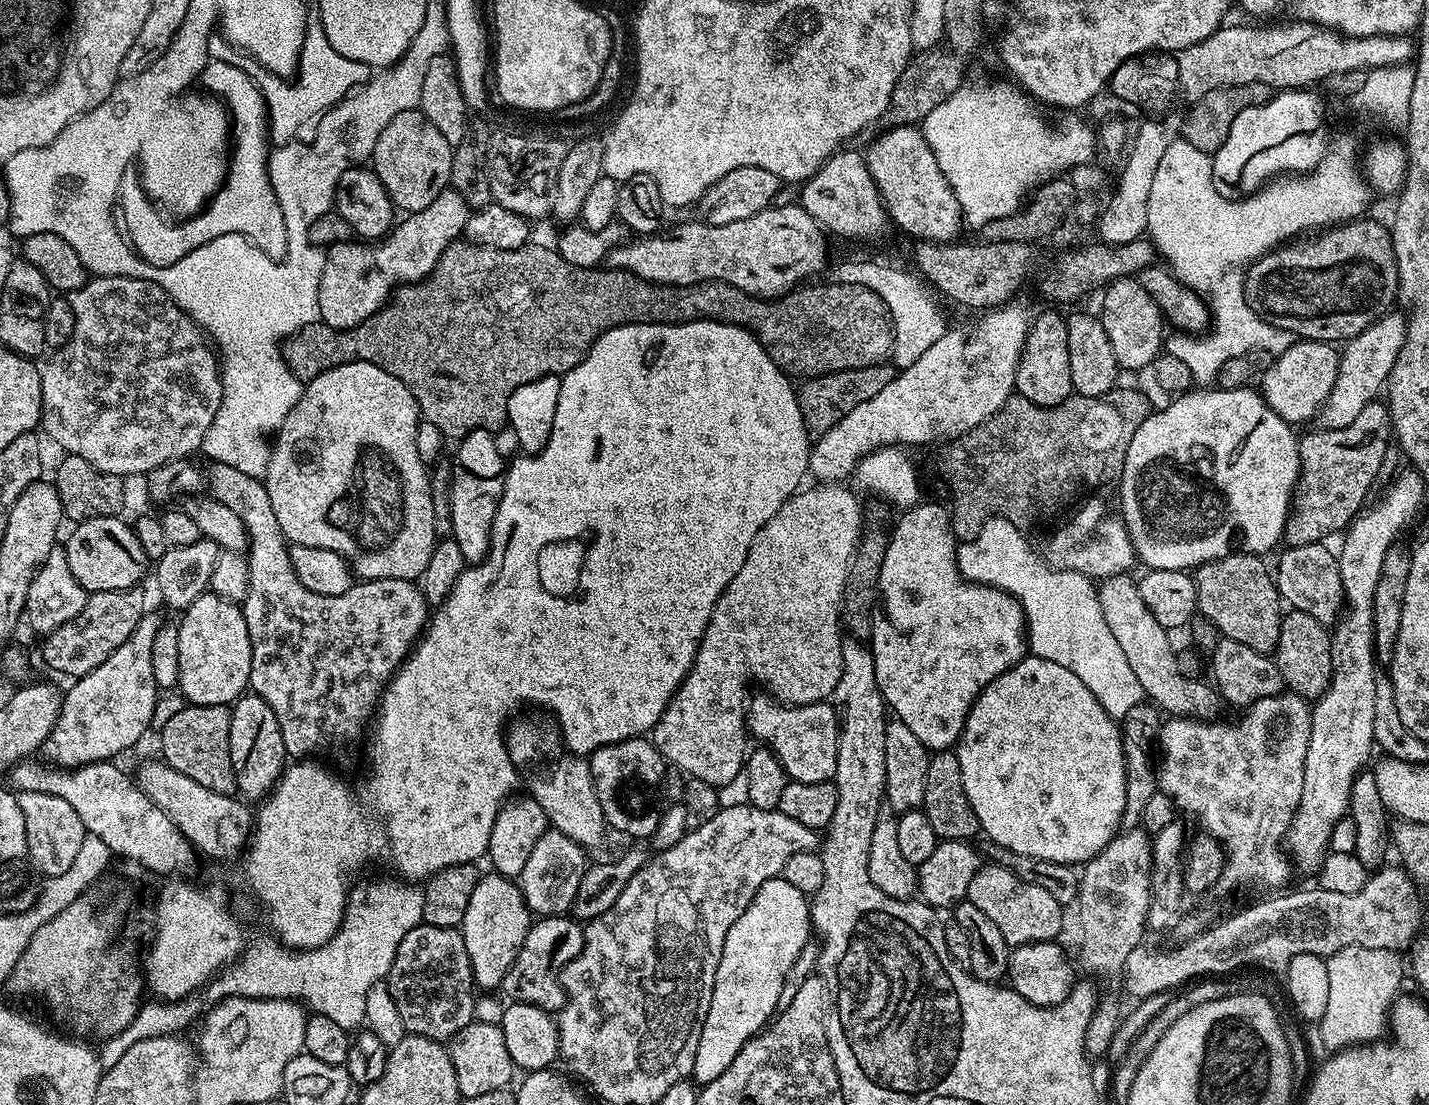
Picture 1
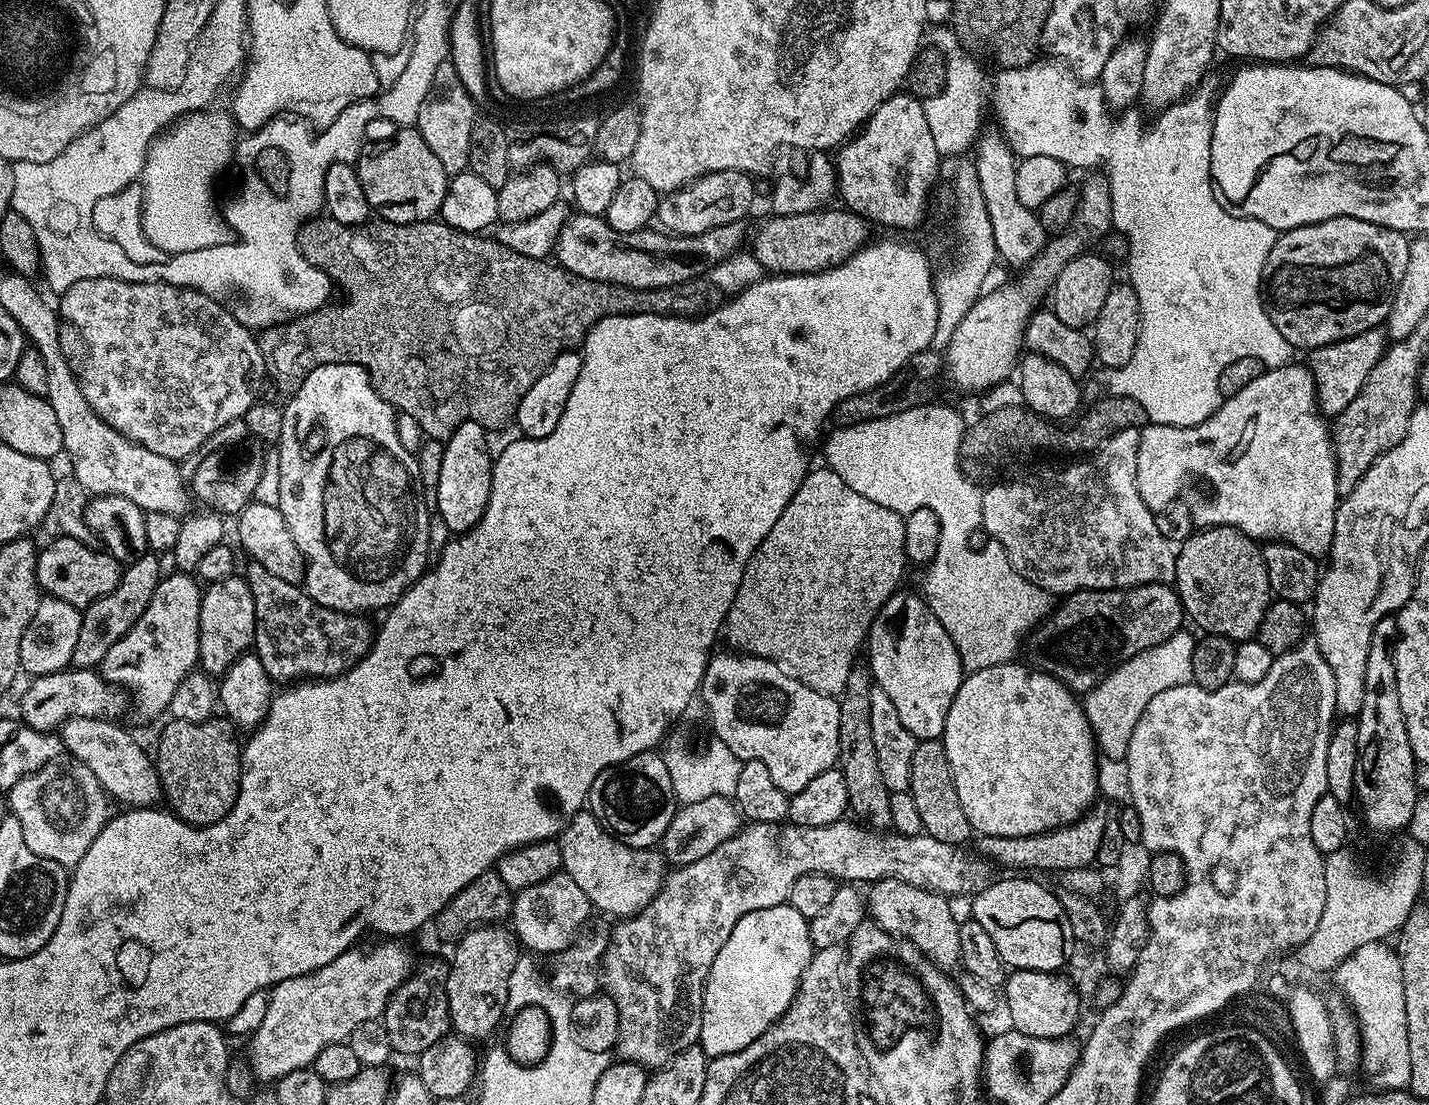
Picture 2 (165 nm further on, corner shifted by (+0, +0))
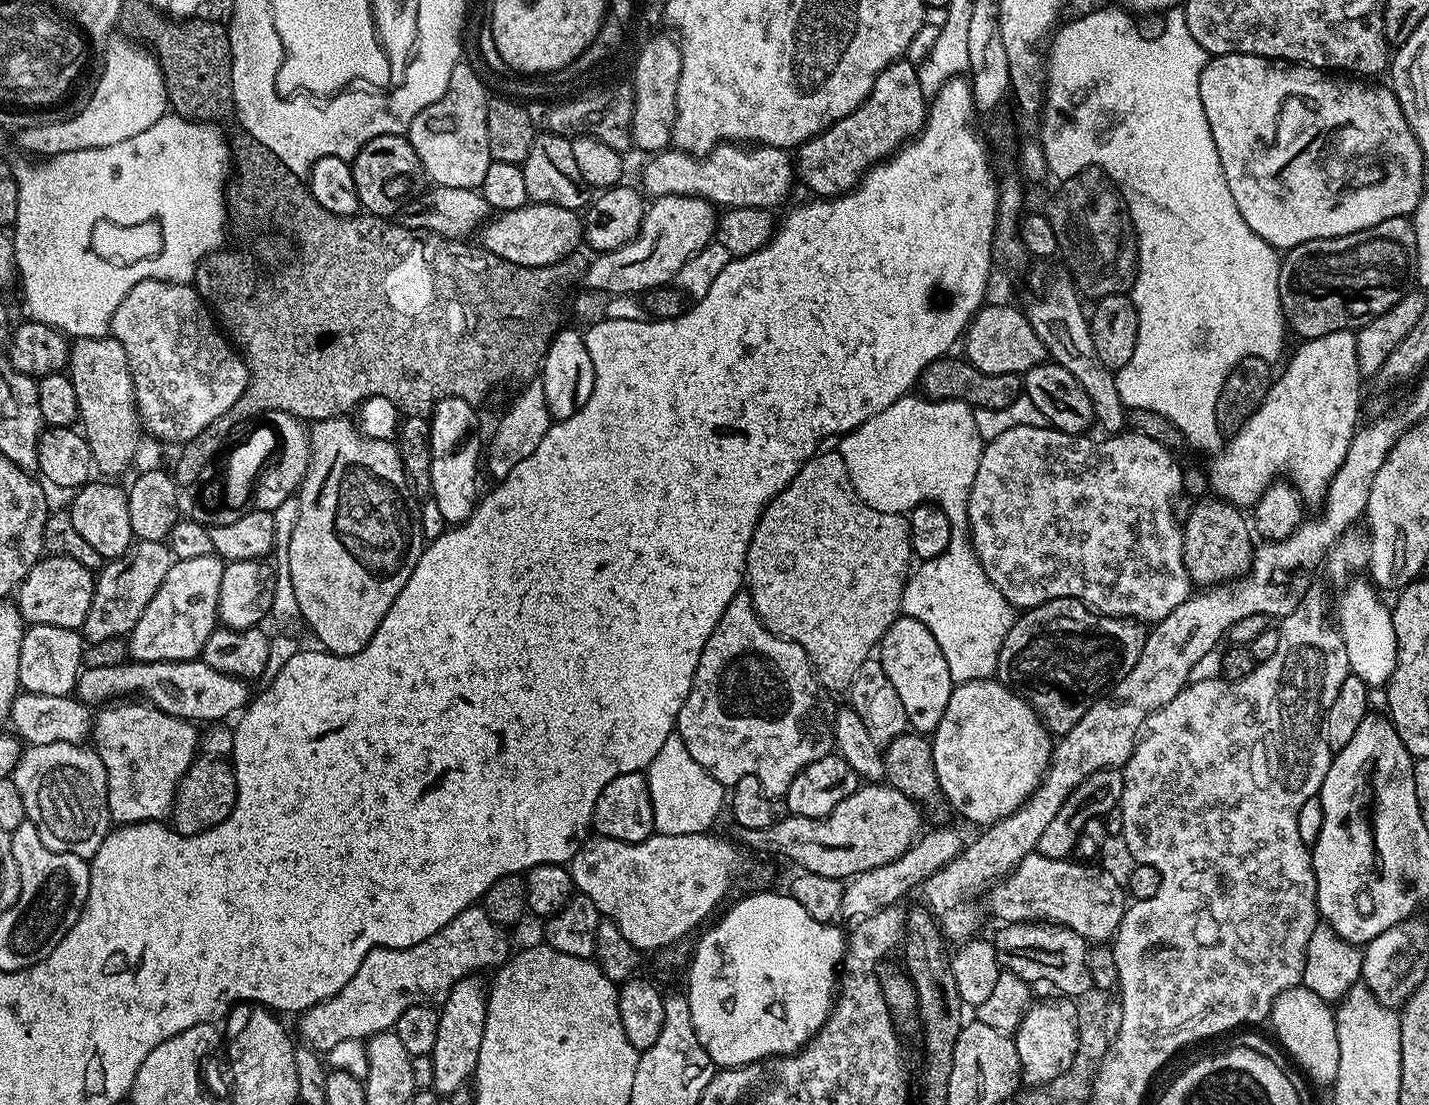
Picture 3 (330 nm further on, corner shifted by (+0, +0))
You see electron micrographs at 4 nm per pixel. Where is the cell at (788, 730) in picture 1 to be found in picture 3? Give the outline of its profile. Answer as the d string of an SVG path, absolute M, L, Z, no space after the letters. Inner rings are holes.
M741 590L730 602L730 606L726 606L726 614L722 614L718 626L714 626L714 634L710 634L710 638L698 658L698 670L694 674L692 689L682 706L682 710L676 715L675 731L682 738L682 742L686 742L686 750L690 750L690 758L694 758L694 762L701 764L719 784L733 786L740 778L754 775L762 784L762 790L765 791L765 794L770 797L784 798L787 797L790 790L790 782L794 782L794 778L798 778L798 774L802 770L806 770L806 766L810 766L810 762L818 762L818 758L833 755L835 716L838 708L836 704L832 705L831 699L833 700L833 697L828 689L821 684L812 663L808 661L806 650L802 650L802 646L798 646L792 640L785 640L782 636L774 635L760 621L758 614L752 608L752 597L748 595L747 591Z

